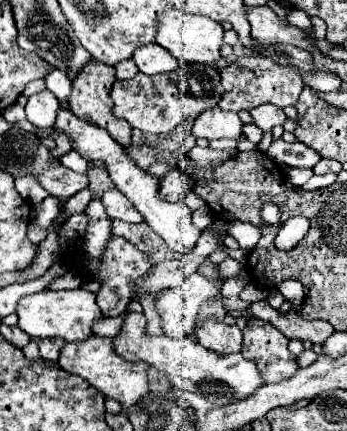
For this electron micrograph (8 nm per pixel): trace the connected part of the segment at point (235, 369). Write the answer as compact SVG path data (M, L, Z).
M132 313L124 321L122 331L114 337L114 347L118 355L126 361L140 359L150 367L162 371L176 389L202 395L214 405L230 405L234 401L242 401L254 395L254 391L262 387L262 375L258 373L258 367L254 365L254 361L244 359L240 353L232 353L230 357L220 357L218 353L210 353L210 349L198 345L194 337L186 339L146 337L144 327L146 327L146 317L142 313Z

